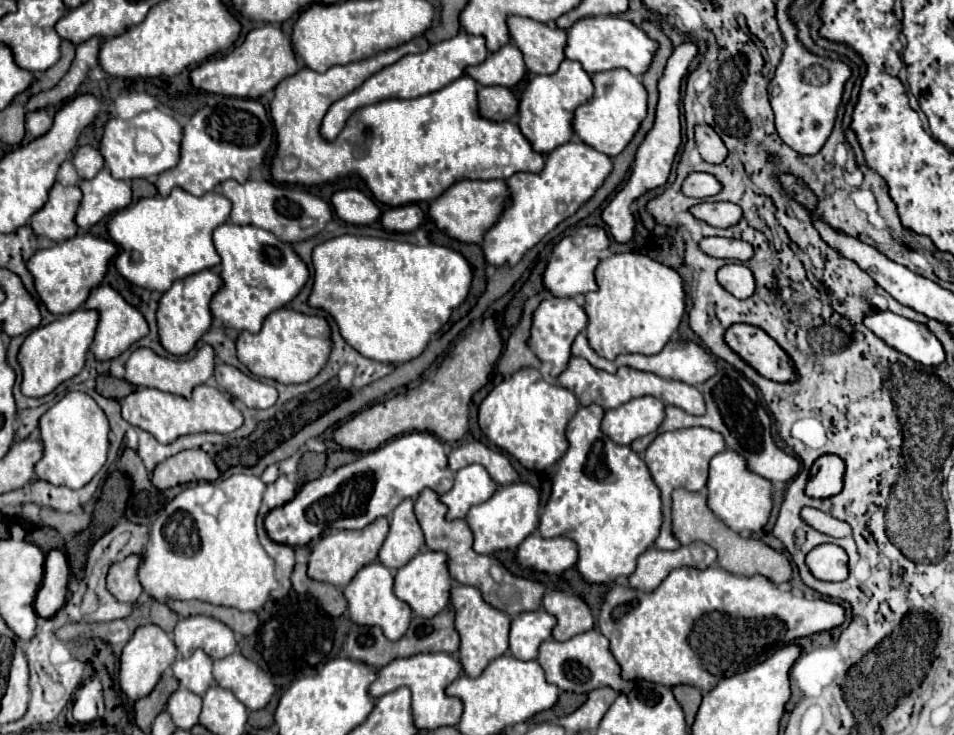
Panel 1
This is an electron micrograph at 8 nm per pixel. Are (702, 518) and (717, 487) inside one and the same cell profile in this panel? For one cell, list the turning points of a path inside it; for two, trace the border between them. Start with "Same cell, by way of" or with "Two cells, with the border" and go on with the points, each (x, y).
Two cells, with the border (705, 491), (707, 493), (707, 506), (727, 528), (730, 528), (733, 532), (740, 534), (746, 539), (752, 537)

